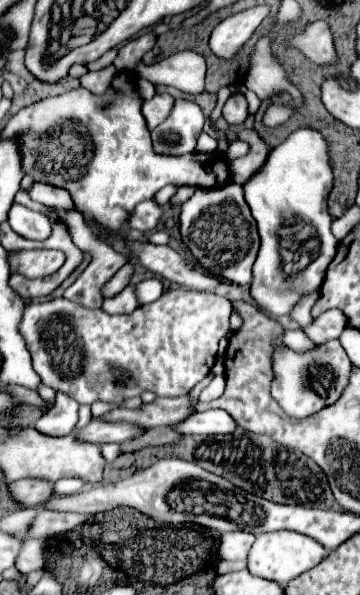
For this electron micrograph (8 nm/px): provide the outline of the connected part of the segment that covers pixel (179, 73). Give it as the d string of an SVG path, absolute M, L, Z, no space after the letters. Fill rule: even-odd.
M190 50L176 52L168 60L162 60L152 66L144 66L142 62L138 66L140 78L146 78L156 86L174 86L188 94L204 92L206 71L203 56Z

